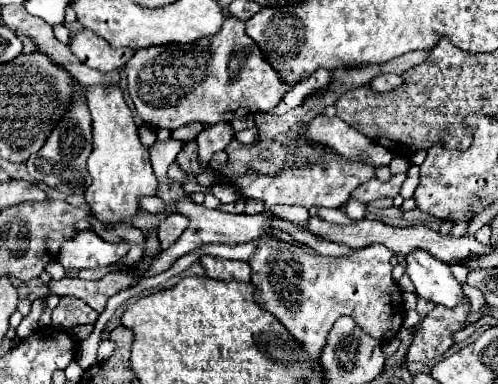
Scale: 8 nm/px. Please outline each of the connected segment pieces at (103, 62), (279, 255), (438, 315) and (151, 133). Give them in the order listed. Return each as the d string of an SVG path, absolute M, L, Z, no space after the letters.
M83 30L71 38L71 52L89 68L99 72L119 70L135 54L131 48L113 48L91 30Z
M265 236L251 244L237 246L203 246L205 254L213 254L227 260L249 262L255 284L257 304L271 312L299 342L305 344L309 356L319 358L327 332L339 316L351 316L355 322L377 340L391 340L401 330L403 322L403 298L401 288L391 276L391 250L383 244L357 248L347 258L325 258L321 254L307 254L297 246L283 240Z
M469 302L459 308L443 308L435 306L427 318L423 320L421 328L415 334L415 340L405 356L407 362L433 360L443 356L453 340L451 334L455 330L465 328L465 318L469 314Z
M141 124L137 130L139 130L139 138L141 138L141 144L143 144L147 150L151 150L151 148L155 146L155 142L157 142L157 132L155 132L153 128L145 126L145 124Z

